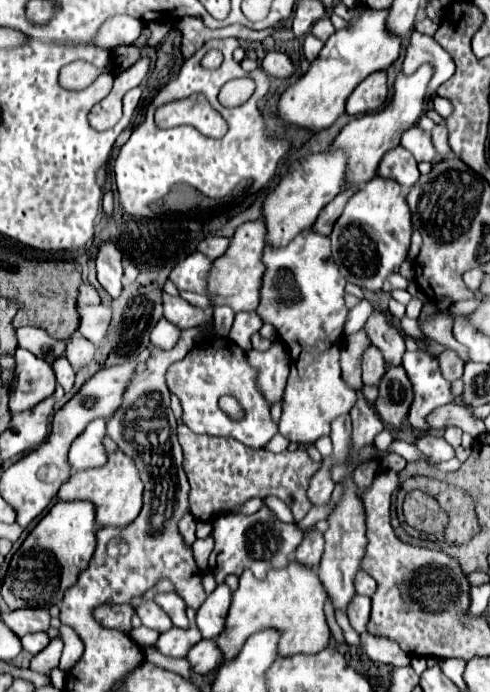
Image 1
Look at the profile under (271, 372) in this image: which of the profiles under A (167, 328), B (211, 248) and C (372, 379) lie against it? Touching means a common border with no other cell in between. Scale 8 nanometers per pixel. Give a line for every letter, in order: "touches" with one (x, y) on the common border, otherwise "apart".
A: apart
B: apart
C: apart

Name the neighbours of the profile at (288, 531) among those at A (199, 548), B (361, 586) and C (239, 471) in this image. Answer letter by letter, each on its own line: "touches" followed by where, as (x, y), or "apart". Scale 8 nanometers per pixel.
A: touches (211, 551)
B: apart
C: touches (224, 514)

